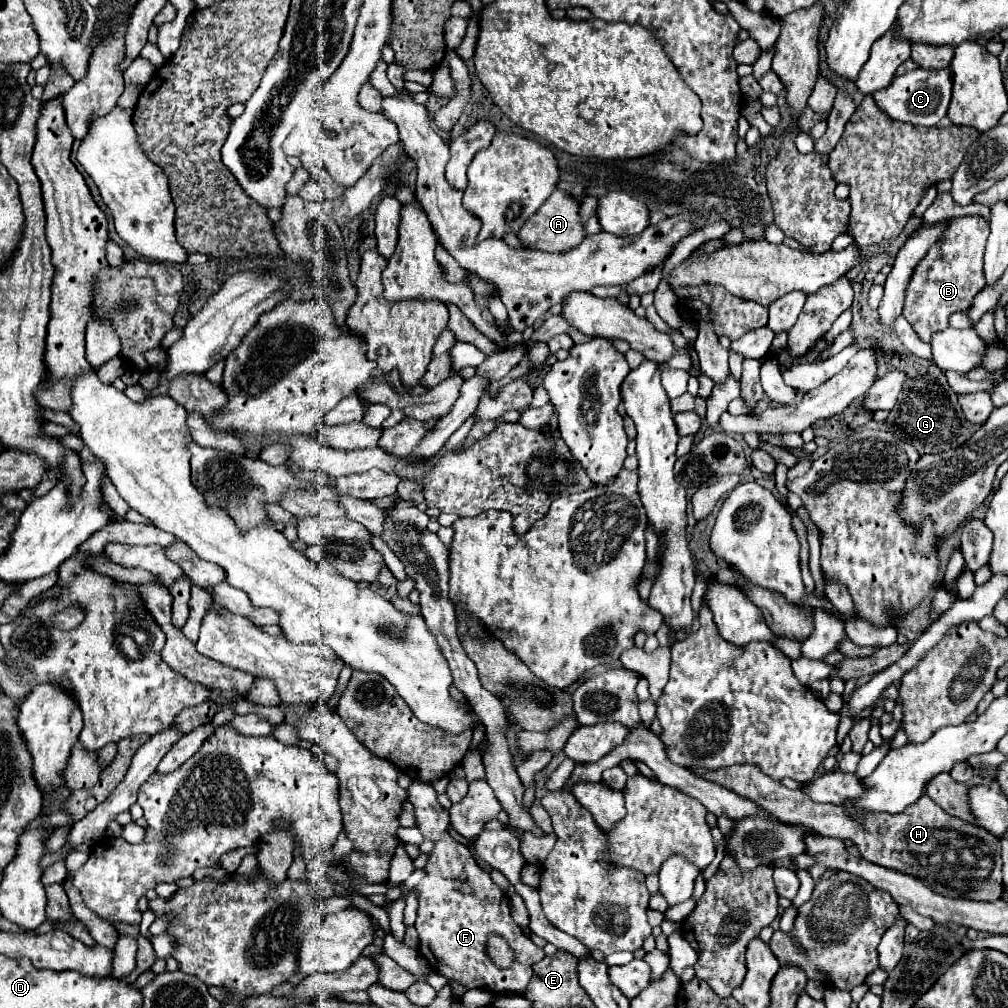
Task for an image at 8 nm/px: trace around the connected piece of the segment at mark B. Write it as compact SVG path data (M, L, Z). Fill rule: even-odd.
M981 216L955 218L915 266L905 292L903 316L923 342L931 344L931 336L949 326L949 316L953 312L967 312L973 298L985 288L983 252L987 236L989 224Z

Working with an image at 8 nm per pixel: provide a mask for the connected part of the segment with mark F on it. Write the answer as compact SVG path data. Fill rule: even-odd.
M413 780L413 784L407 788L407 800L415 808L415 826L421 830L423 838L437 844L437 850L431 850L431 856L423 868L429 876L429 882L421 882L413 888L419 894L415 920L415 928L421 940L419 954L439 974L459 982L465 988L481 988L495 994L507 990L511 994L521 994L531 980L531 964L545 958L543 948L535 946L531 938L527 938L515 924L503 892L497 888L497 884L491 882L491 876L487 872L481 872L471 852L467 852L461 842L455 842L449 836L449 812L437 802L437 792L433 786ZM455 896L463 896L469 902L459 902ZM491 934L503 936L509 948L515 952L515 962L511 968L499 968L487 956L485 948Z

